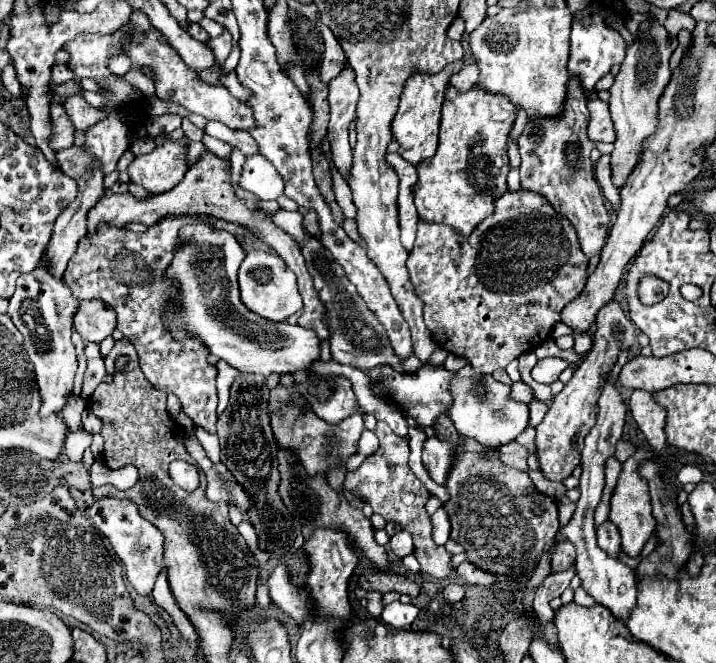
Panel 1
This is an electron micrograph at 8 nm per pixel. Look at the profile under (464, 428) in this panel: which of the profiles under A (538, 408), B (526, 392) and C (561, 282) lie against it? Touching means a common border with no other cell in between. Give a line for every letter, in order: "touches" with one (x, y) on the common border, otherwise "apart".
A: touches (529, 414)
B: touches (515, 398)
C: touches (489, 373)

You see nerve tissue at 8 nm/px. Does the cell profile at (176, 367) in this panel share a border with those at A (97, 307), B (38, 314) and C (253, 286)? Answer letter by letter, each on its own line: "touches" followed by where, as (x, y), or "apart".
A: touches (106, 304)
B: touches (70, 290)
C: apart

